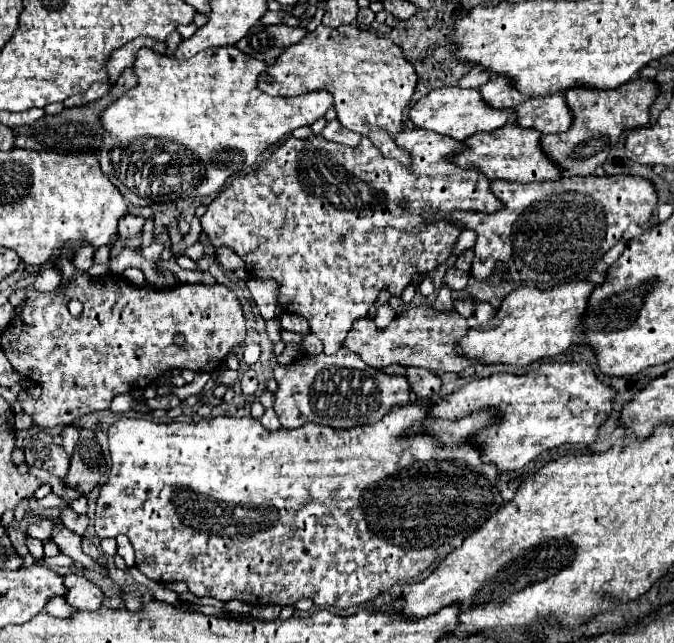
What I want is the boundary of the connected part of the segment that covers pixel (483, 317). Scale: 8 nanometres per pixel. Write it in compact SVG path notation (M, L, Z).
M475 301L475 309L473 309L473 315L479 323L485 323L485 321L491 321L493 319L493 313L495 309L489 305L489 303L481 303L481 301Z

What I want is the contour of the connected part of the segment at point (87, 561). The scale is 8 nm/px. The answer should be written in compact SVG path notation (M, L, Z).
M39 515L39 517L41 517L41 519L51 519L51 521L53 521L51 539L59 545L61 553L69 555L73 561L81 563L83 567L87 567L87 569L91 569L91 571L105 573L105 567L101 567L97 561L93 561L89 555L83 553L83 549L81 549L81 537L79 537L79 535L75 535L75 533L69 531L69 529L65 529L63 523L61 523L61 521L55 521L53 517L43 517L43 515Z

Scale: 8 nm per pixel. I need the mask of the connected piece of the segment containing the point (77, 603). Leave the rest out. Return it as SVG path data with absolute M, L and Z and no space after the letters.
M67 573L65 577L65 601L73 607L73 609L85 609L85 611L93 611L101 607L103 601L103 593L99 587L95 587L89 579L85 579L79 573Z

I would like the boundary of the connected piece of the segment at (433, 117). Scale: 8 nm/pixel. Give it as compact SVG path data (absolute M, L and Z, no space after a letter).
M441 87L433 89L425 97L421 97L409 111L409 119L419 129L431 129L441 135L449 135L455 141L465 141L475 131L493 131L507 123L509 113L501 109L489 109L481 101L481 93L477 89L461 89L461 87Z

